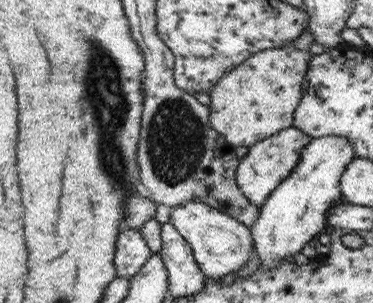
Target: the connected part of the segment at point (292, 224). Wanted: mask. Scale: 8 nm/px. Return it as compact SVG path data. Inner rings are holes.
M340 136L311 138L300 150L300 160L292 172L272 190L260 206L256 220L249 226L259 266L271 271L276 262L292 260L302 247L315 243L320 230L324 228L326 212L342 201L340 175L353 158L354 150L348 144L348 138Z

